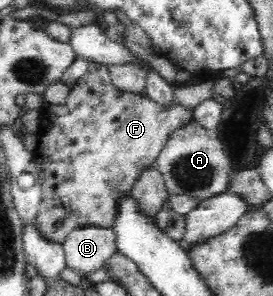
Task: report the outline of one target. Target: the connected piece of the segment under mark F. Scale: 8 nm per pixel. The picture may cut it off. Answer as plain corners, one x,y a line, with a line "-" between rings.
91,62
89,71
69,90
64,106
47,105
41,111
34,160
42,182
41,203
34,226
43,239
62,244
75,229
87,226
111,228
118,213
118,202
130,194
138,177
166,146
175,130
193,122
192,111
182,105
161,107
147,97
129,94
113,86
109,66

